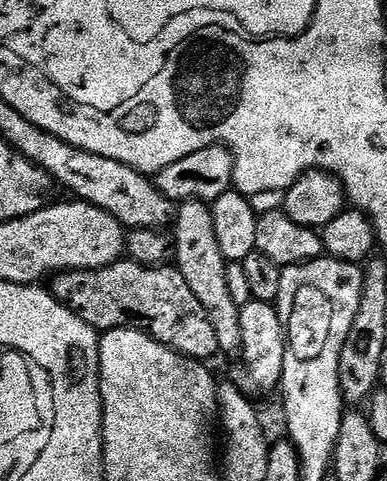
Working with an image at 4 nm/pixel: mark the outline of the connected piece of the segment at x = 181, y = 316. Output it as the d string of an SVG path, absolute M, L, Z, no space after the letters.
M122 258L99 270L58 272L51 283L54 298L98 333L111 328L147 330L152 340L202 362L212 361L212 356L220 353L214 327L208 322L202 303L176 266L140 264L138 260Z

